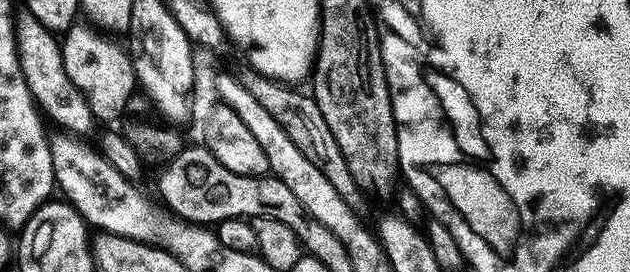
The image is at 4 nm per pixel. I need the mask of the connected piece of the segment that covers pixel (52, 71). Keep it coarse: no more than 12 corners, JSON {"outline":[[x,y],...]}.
{"outline":[[36,18],[16,26],[32,99],[61,131],[86,136],[92,109],[66,76],[61,43]]}

